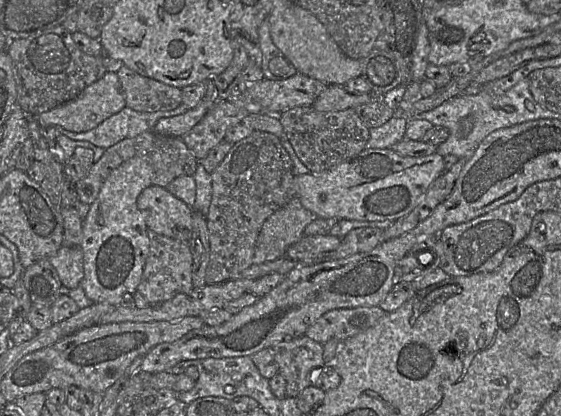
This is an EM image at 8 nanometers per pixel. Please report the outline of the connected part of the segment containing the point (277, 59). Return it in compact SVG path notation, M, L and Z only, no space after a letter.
M266 18L258 29L258 45L262 52L261 69L264 78L269 80L283 80L295 75L298 71L275 46L270 36L269 19Z

